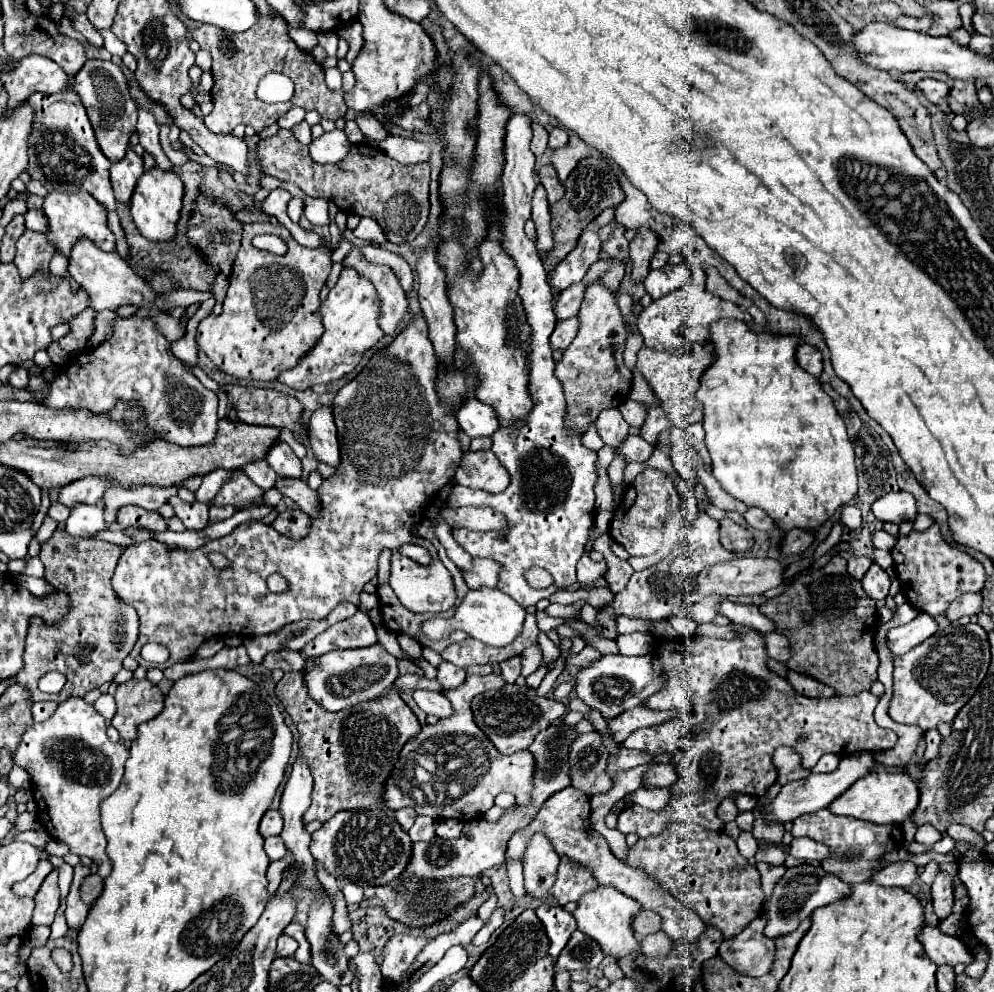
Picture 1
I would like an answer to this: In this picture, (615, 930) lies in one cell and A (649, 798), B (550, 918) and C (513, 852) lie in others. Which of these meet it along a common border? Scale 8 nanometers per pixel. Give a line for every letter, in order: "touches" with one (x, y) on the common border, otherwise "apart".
A: apart
B: touches (575, 920)
C: touches (624, 893)

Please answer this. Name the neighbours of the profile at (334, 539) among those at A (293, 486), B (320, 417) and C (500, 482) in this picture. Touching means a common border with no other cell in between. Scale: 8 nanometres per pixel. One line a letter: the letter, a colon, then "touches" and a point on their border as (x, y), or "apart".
A: touches (319, 504)
B: touches (336, 435)
C: touches (458, 465)

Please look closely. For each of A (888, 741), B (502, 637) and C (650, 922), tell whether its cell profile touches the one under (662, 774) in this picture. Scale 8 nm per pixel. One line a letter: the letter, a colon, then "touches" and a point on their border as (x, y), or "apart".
A: touches (678, 775)
B: apart
C: apart

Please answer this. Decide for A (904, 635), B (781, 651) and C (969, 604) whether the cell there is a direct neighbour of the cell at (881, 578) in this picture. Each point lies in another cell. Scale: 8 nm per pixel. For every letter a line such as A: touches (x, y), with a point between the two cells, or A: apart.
A: apart
B: apart
C: apart

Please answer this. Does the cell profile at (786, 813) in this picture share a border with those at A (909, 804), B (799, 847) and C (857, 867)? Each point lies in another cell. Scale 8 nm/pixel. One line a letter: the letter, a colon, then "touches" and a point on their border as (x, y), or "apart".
A: touches (848, 787)
B: apart
C: touches (809, 812)

